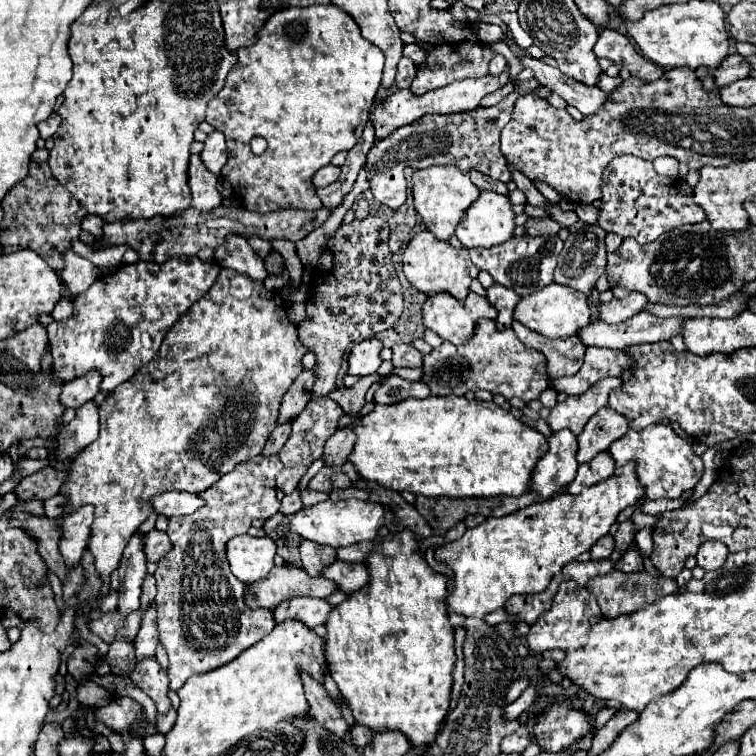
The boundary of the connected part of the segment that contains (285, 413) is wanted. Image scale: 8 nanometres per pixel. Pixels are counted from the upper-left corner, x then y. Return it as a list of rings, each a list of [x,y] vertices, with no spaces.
[[[313,369],[311,371],[303,371],[293,381],[293,385],[289,387],[289,391],[285,393],[283,403],[279,407],[279,417],[277,417],[279,425],[291,421],[293,417],[297,417],[305,409],[305,405],[311,399],[311,387],[313,387]]]

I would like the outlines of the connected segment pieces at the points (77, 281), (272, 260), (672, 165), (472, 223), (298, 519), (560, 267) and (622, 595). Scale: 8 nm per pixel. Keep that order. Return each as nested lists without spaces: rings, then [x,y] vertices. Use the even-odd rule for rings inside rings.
[[[71,249],[63,251],[63,263],[65,267],[59,273],[59,279],[69,287],[73,295],[79,295],[81,291],[85,291],[99,277],[99,269]]]
[[[271,251],[265,259],[265,267],[269,273],[279,273],[283,269],[283,257],[277,251]]]
[[[657,157],[653,161],[655,169],[661,173],[661,175],[669,175],[669,177],[677,177],[679,173],[679,161],[673,159],[673,157]]]
[[[481,191],[465,211],[455,235],[465,247],[493,247],[511,239],[515,229],[513,219],[515,215],[507,195]]]
[[[347,499],[347,501],[323,501],[311,507],[301,507],[291,519],[289,519],[289,531],[321,543],[321,545],[329,545],[333,549],[339,547],[349,547],[355,545],[359,541],[371,541],[377,537],[379,527],[383,525],[383,507],[371,501],[359,501],[359,499]]]
[[[583,225],[579,231],[569,233],[565,241],[555,271],[555,283],[589,295],[597,279],[605,273],[605,265],[605,231],[599,225]]]
[[[613,569],[611,573],[607,575],[599,575],[599,577],[593,577],[587,585],[587,591],[591,595],[595,595],[599,607],[601,607],[601,613],[607,617],[607,619],[615,619],[615,615],[627,615],[631,611],[637,611],[637,607],[645,607],[649,603],[653,603],[653,599],[659,599],[659,597],[665,597],[665,595],[671,595],[679,589],[677,581],[673,579],[665,579],[665,577],[653,577],[649,575],[647,571],[641,571],[641,573],[621,573],[617,569]]]

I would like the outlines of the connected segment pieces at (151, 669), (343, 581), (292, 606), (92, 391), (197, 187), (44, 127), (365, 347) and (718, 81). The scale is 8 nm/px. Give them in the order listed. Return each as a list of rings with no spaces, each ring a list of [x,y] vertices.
[[[143,659],[137,663],[135,671],[131,673],[131,681],[141,687],[157,705],[159,713],[167,713],[171,707],[171,701],[167,697],[169,691],[169,679],[167,671],[157,663],[157,659]]]
[[[333,561],[329,567],[321,571],[321,575],[335,581],[337,589],[343,593],[359,591],[369,579],[369,573],[365,571],[363,563],[345,563],[345,561]]]
[[[301,597],[301,599],[287,599],[279,603],[273,609],[273,617],[275,623],[281,623],[285,619],[297,619],[307,627],[315,627],[315,625],[323,625],[331,611],[333,607],[325,599]]]
[[[97,371],[81,379],[73,379],[73,383],[63,385],[61,389],[61,405],[79,409],[81,405],[93,401],[93,397],[99,393],[99,383],[101,383],[101,375],[97,375]]]
[[[191,155],[189,161],[189,189],[193,197],[191,205],[199,211],[209,211],[209,207],[219,207],[223,201],[217,191],[217,177],[207,171],[199,155]]]
[[[51,113],[49,119],[41,121],[41,123],[39,123],[41,139],[49,139],[49,137],[53,137],[53,133],[59,129],[59,123],[61,123],[61,117],[59,117],[57,113]]]
[[[369,339],[369,341],[357,343],[353,347],[351,355],[349,355],[347,373],[357,375],[357,377],[375,373],[379,369],[379,365],[381,365],[381,357],[379,357],[381,349],[383,349],[383,345],[381,345],[379,339]]]
[[[731,53],[715,71],[713,71],[713,77],[715,77],[715,87],[723,87],[723,85],[729,85],[733,81],[739,81],[739,79],[745,79],[749,77],[749,63],[745,61],[745,57],[737,55],[737,53]]]

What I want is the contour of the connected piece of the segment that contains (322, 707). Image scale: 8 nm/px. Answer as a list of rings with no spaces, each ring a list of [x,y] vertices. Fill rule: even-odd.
[[[301,671],[301,679],[305,685],[309,713],[315,715],[317,723],[321,723],[329,731],[333,731],[337,737],[345,739],[349,733],[349,725],[345,723],[345,719],[341,715],[341,707],[333,703],[333,699],[325,691],[325,687],[319,681],[315,681],[307,671]]]

